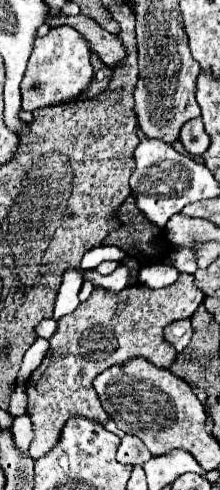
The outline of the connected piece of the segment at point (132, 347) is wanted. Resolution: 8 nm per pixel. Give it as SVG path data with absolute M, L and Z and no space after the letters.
M180 274L174 284L160 290L146 288L144 284L126 286L118 294L94 288L92 296L78 310L58 320L58 330L50 338L50 350L26 384L28 414L34 422L34 440L28 452L40 458L54 448L72 416L106 424L108 414L100 406L100 398L92 386L94 378L110 366L136 356L146 356L158 368L168 368L176 358L176 350L162 338L162 330L174 320L190 318L200 302L202 290L194 286L192 274Z

